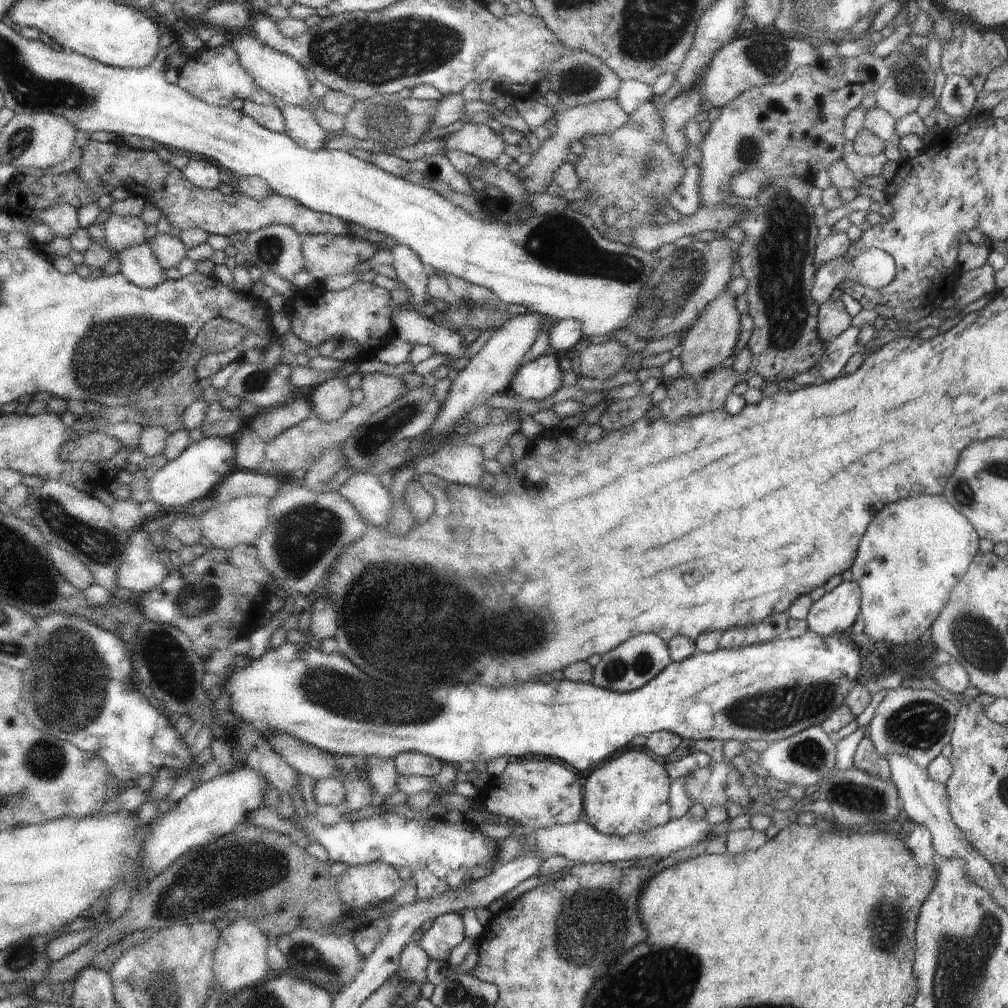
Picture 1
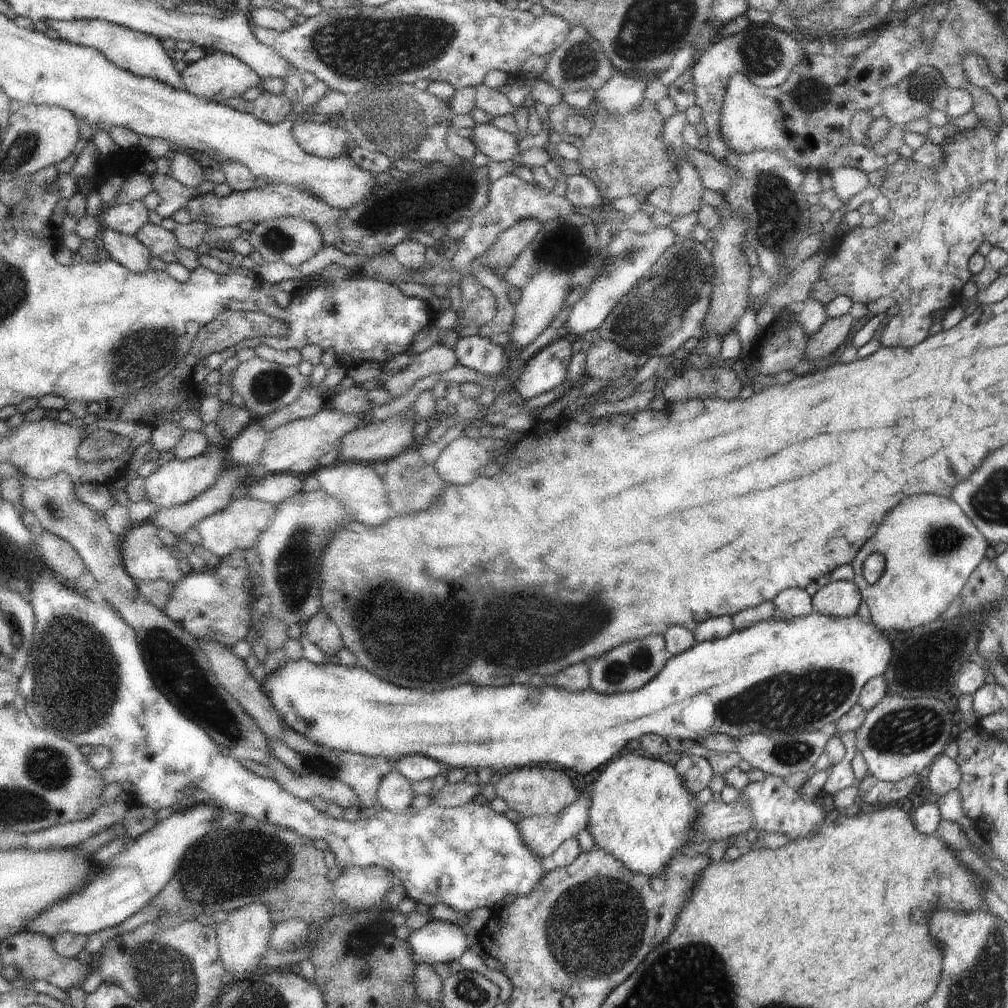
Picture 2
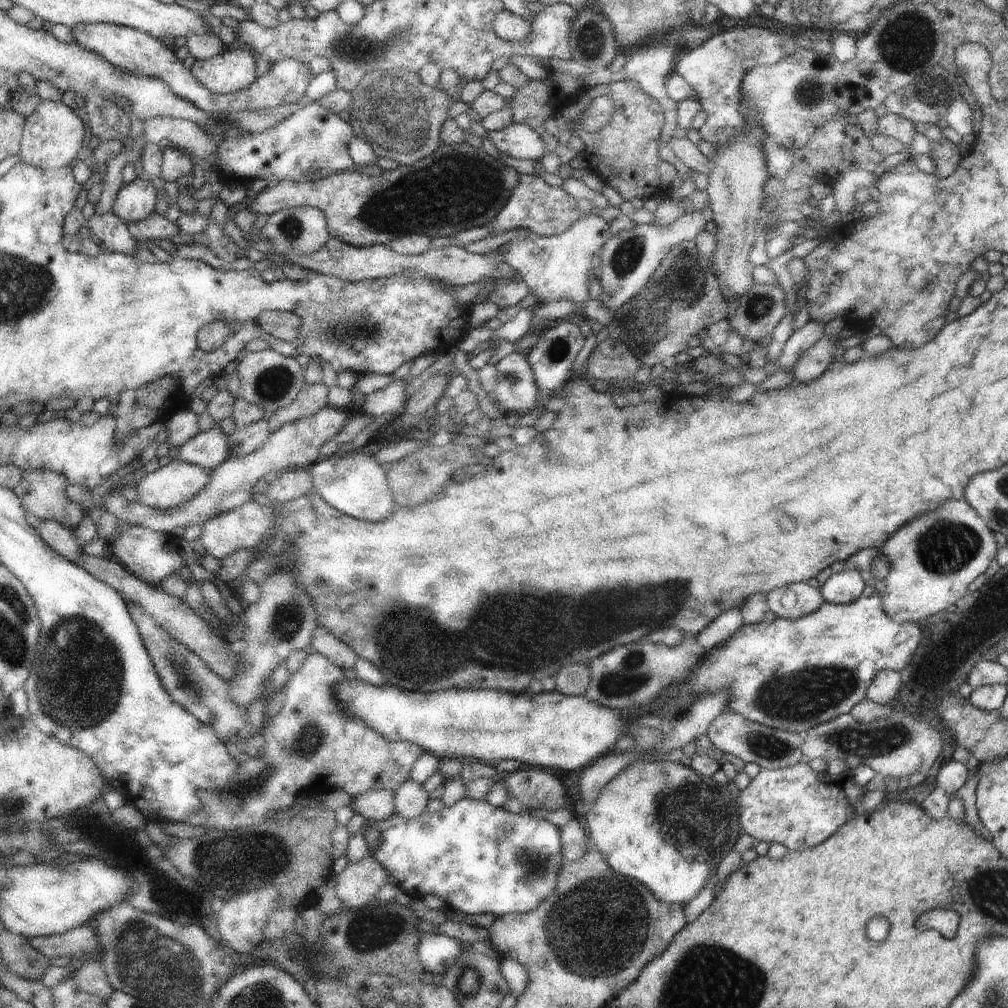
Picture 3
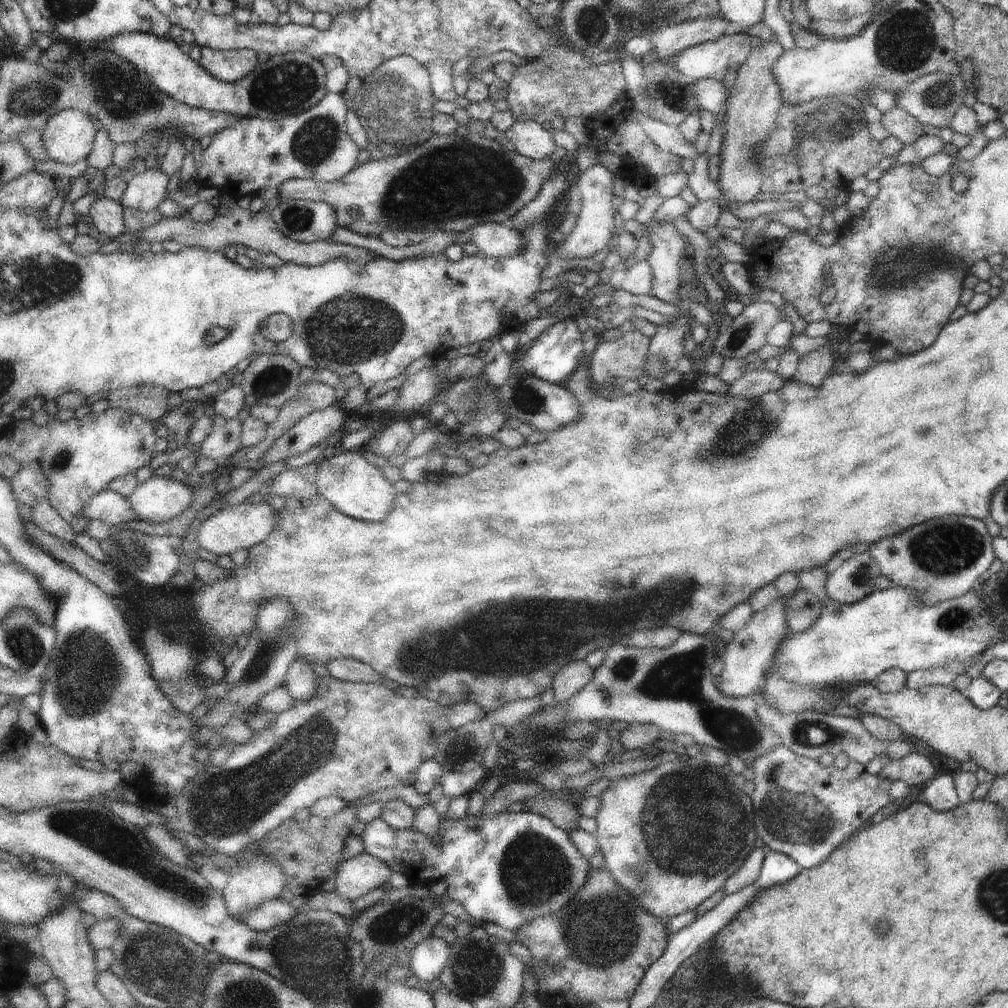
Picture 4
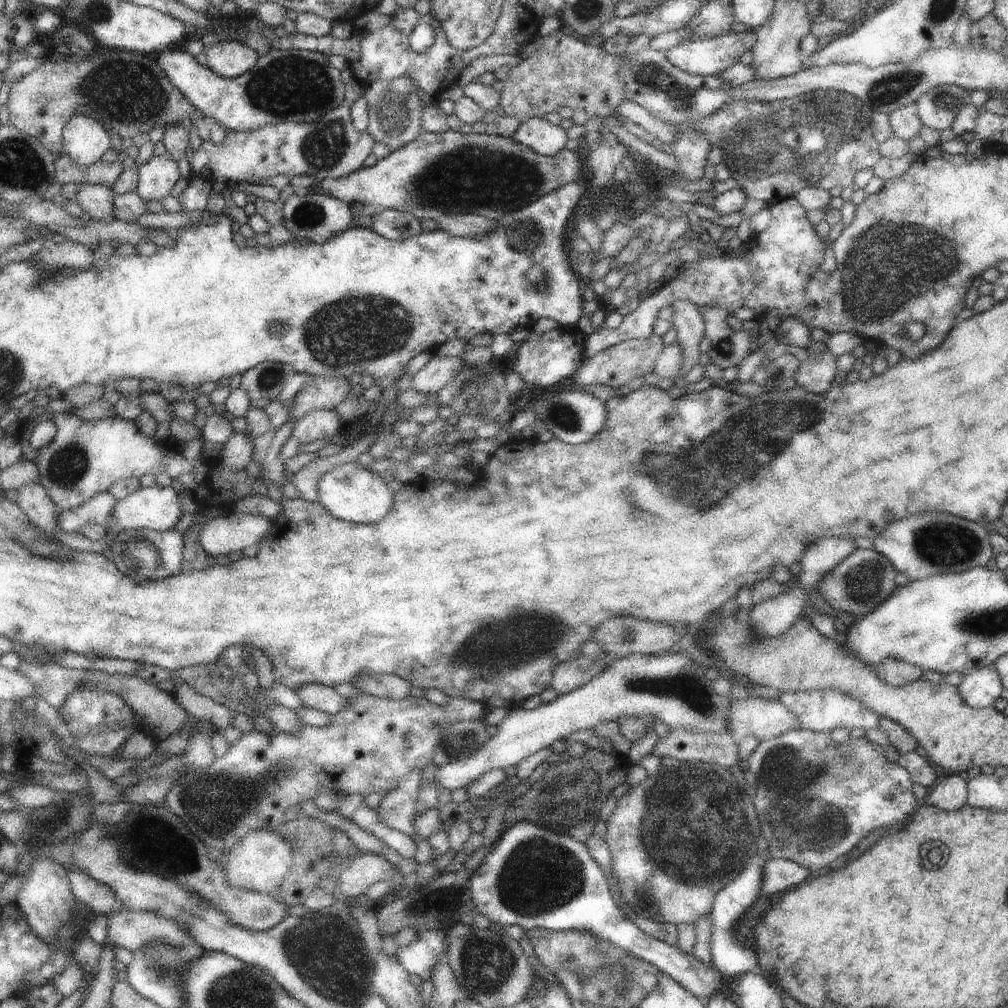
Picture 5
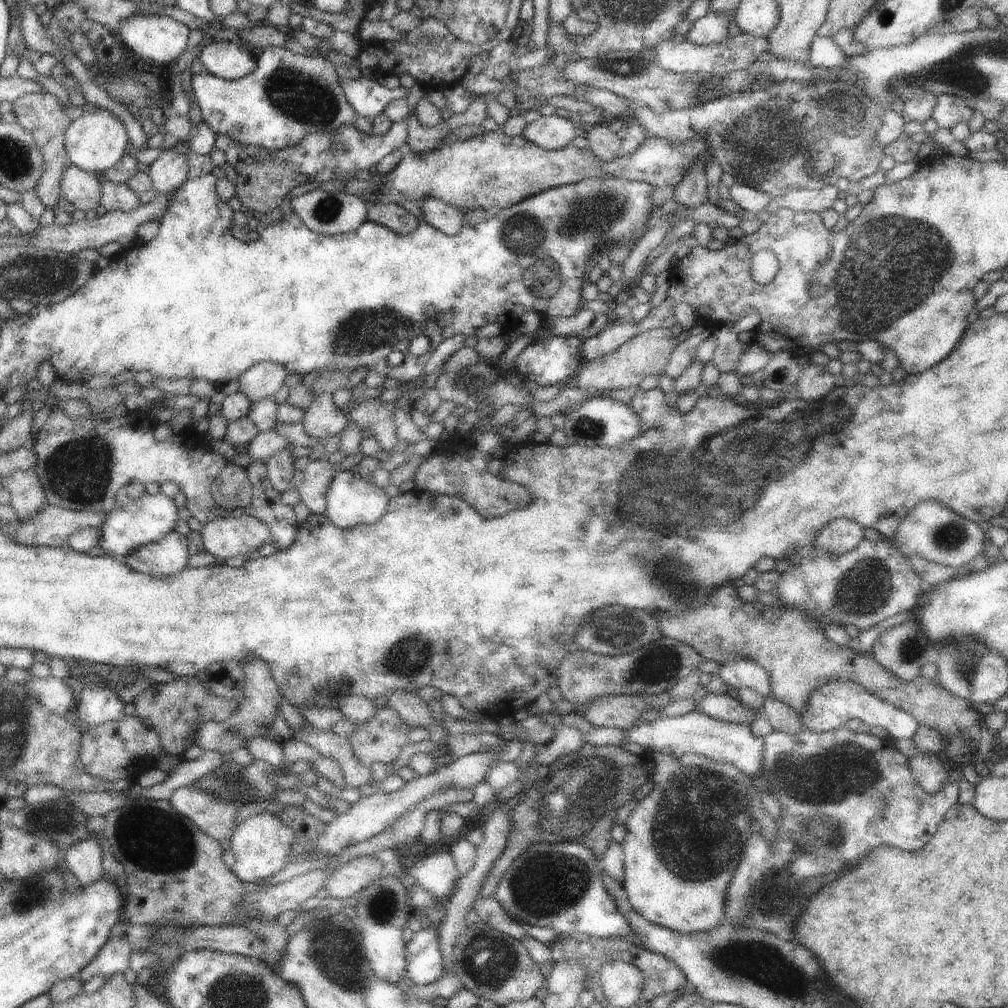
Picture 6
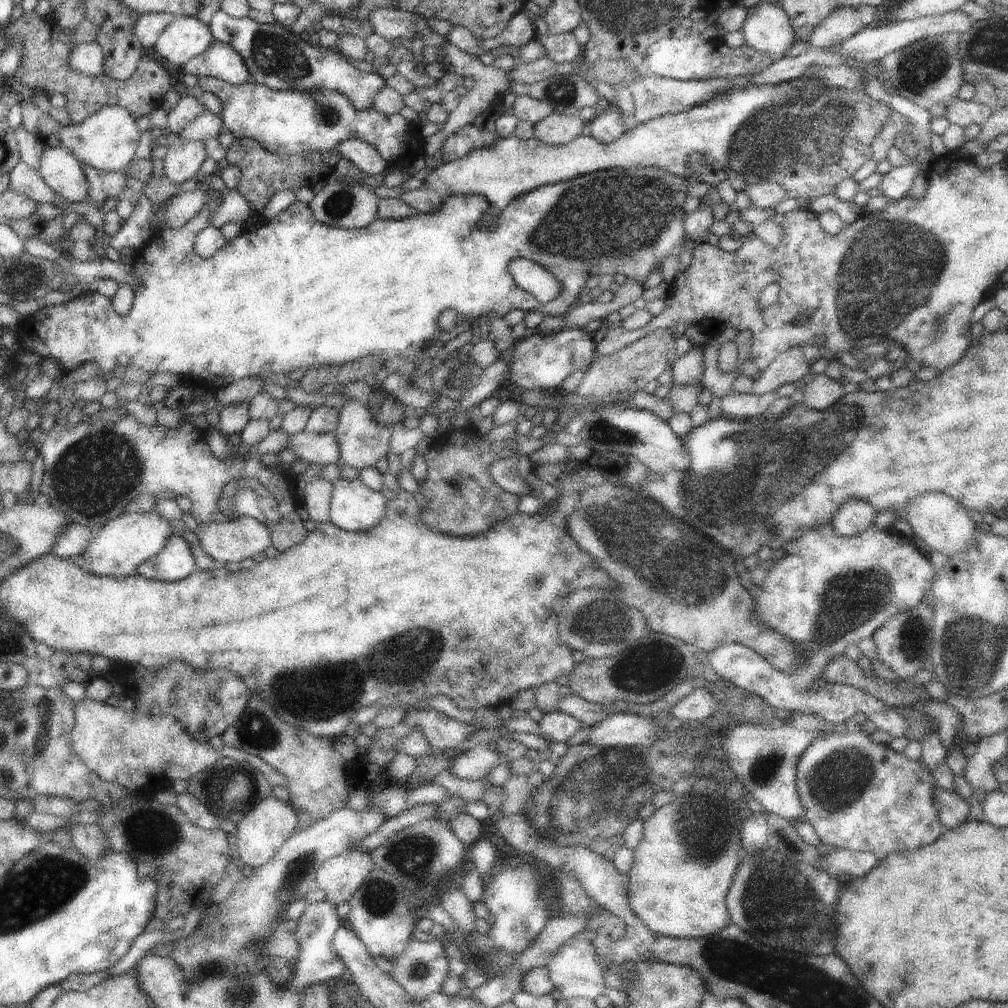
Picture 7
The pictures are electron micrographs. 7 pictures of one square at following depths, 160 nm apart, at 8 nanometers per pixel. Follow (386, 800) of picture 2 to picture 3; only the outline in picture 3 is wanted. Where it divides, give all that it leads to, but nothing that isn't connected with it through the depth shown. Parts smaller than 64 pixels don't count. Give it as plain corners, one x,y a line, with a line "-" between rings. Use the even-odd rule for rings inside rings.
410,779
409,782
402,783
394,793
393,808
397,815
414,818
421,812
426,811
428,804
428,792
422,784

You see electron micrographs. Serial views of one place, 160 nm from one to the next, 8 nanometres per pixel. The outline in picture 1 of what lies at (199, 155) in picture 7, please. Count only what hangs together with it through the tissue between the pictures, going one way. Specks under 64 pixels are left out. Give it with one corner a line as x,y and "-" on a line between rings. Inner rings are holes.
112,214
102,224
104,238
114,252
122,252
130,246
140,246
144,242
146,224
139,216
117,216

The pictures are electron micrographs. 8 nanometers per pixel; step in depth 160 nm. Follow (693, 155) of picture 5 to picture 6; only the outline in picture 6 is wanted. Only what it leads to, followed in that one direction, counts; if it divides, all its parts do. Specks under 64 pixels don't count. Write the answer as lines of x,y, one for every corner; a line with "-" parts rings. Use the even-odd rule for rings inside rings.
698,161
688,170
688,175
674,185
673,199
679,204
698,206
708,202
705,162

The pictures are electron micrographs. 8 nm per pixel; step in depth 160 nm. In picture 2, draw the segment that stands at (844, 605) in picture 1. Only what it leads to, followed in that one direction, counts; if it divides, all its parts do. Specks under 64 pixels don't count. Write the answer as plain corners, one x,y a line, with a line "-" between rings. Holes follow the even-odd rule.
831,581
811,598
814,612
826,616
854,616
862,602
860,588
853,581

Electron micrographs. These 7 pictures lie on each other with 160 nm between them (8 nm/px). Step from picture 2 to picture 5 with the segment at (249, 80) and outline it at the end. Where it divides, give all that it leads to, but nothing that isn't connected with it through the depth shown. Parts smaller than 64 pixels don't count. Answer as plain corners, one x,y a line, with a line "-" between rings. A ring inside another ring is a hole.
234,40
220,41
206,48
204,53
206,54
206,67
217,73
218,76
229,79
251,72
260,59
260,54
256,49

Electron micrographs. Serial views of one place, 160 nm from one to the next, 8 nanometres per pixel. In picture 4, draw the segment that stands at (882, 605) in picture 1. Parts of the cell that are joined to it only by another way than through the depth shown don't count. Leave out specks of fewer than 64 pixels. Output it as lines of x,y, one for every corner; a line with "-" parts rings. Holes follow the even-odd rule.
944,516
944,518
928,520
928,522
914,526
906,532
900,532
890,537
886,536
886,538
878,540
878,543
868,545
866,552
874,558
875,569
881,569
881,572
876,573
886,576
894,584
894,587
913,587
926,591
927,601
930,602
952,595
966,594
968,590
971,590
974,583
978,581
978,577
989,570
997,558
991,544
992,540
993,538
983,520
970,516

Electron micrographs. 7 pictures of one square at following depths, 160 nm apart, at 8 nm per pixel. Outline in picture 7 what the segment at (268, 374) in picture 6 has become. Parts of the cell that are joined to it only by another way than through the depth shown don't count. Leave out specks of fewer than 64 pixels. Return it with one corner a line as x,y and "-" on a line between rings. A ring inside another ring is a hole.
249,376
232,381
229,384
222,384
215,389
215,396
220,404
249,403
256,395
266,392
263,376

